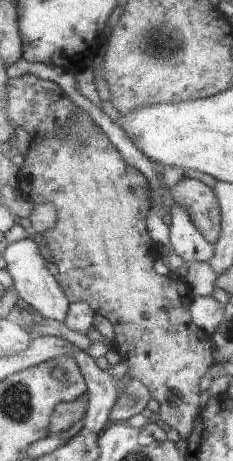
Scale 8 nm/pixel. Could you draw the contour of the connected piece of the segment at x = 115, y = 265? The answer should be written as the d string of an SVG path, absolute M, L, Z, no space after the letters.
M82 110L77 125L66 132L63 142L57 138L37 138L32 142L17 177L18 187L26 199L34 204L51 201L56 209L55 227L41 235L58 268L58 282L68 300L87 302L112 323L115 350L130 367L127 378L138 379L149 388L160 404L161 419L187 440L195 418L203 411L203 406L199 406L203 403L203 379L207 379L207 372L217 360L211 335L194 322L179 289L171 281L177 274L162 276L153 269L153 263L160 257L161 245L150 236L146 222L151 209L148 179L135 166L125 163L123 155Z

